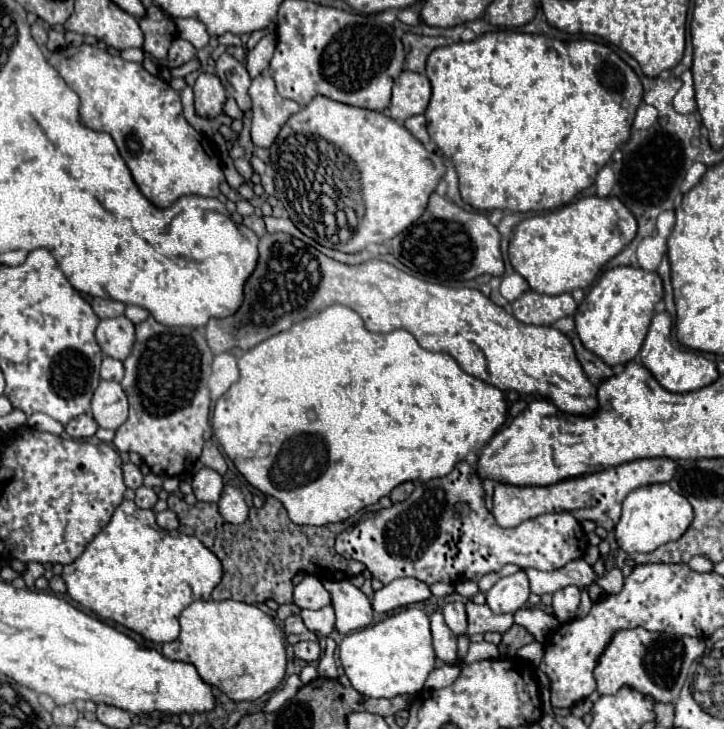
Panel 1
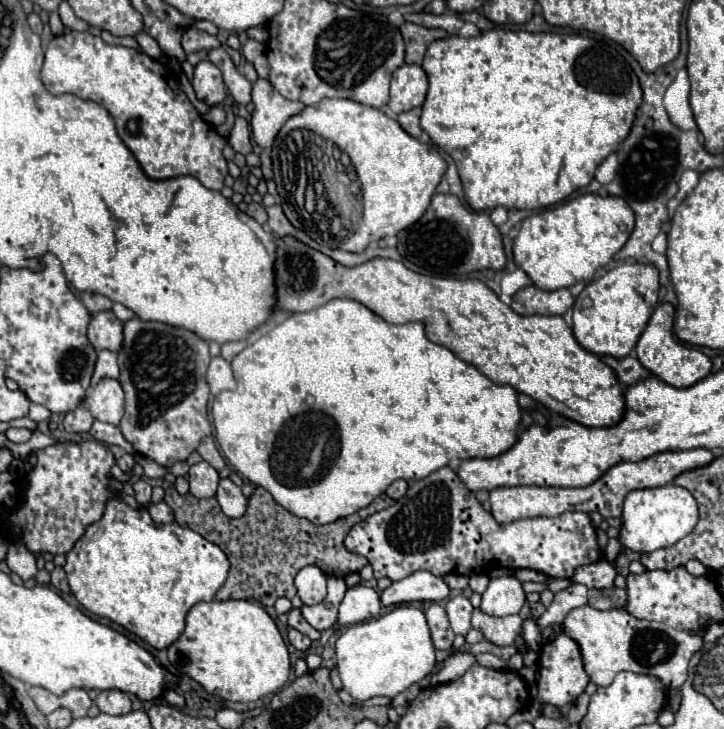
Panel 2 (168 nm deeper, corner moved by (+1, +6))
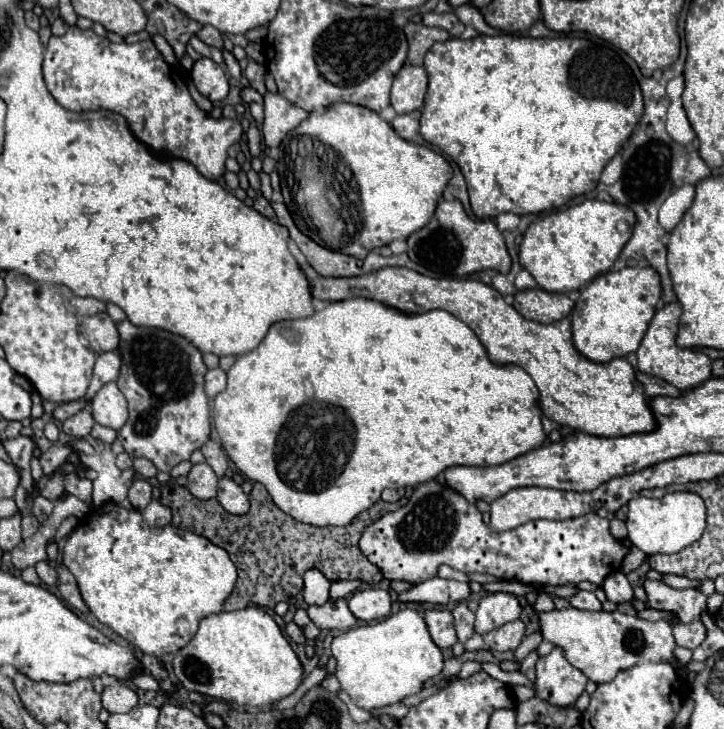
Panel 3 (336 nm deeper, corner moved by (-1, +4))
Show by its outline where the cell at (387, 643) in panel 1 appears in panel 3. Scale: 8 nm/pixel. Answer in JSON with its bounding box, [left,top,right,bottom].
[331,608,443,711]

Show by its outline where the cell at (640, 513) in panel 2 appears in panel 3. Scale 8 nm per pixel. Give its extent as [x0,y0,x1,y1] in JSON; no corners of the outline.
[627,493,707,555]

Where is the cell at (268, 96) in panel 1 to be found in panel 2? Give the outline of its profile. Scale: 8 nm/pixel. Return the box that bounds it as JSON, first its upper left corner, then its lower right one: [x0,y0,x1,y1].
[251,77,305,147]

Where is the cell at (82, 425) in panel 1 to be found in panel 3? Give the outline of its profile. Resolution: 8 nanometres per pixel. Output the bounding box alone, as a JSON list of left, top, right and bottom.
[63,409,93,439]

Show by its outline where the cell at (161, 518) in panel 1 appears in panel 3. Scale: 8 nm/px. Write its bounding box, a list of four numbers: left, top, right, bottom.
[141,499,171,527]

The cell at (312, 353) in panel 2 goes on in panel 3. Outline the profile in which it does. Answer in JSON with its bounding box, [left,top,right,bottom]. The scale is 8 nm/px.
[213,297,545,527]

